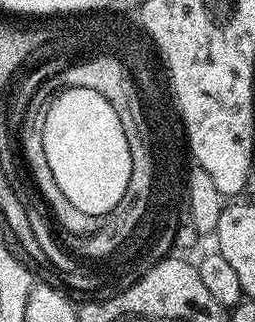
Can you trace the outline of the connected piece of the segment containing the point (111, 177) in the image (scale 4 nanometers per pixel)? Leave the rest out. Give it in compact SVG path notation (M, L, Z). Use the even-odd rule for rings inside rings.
M80 87L64 89L49 102L42 145L46 149L46 161L50 161L54 181L58 181L58 189L66 193L66 201L70 201L74 209L82 209L82 213L97 217L103 217L107 211L115 212L123 194L126 193L127 182L130 181L131 155L126 133L122 129L122 121L110 100L94 89Z

